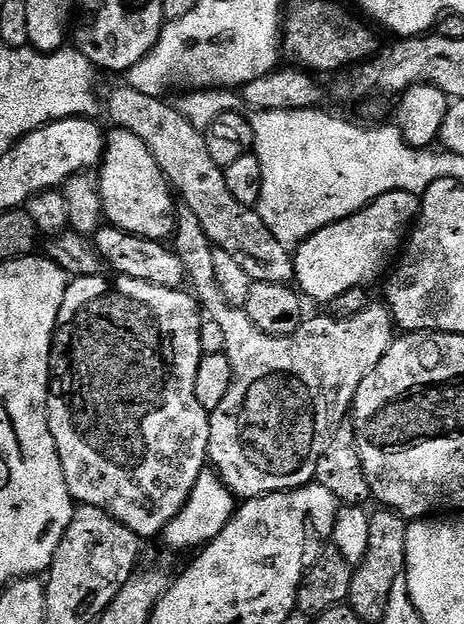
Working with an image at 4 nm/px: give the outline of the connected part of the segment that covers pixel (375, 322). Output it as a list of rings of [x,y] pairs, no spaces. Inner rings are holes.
[[[184,203],[175,209],[175,232],[171,245],[179,259],[183,259],[188,284],[193,284],[192,296],[204,316],[219,323],[223,331],[224,353],[231,363],[231,391],[227,391],[223,403],[209,414],[209,461],[212,468],[226,487],[241,499],[261,497],[265,493],[284,493],[286,489],[310,484],[316,478],[317,464],[327,443],[350,416],[359,383],[379,367],[379,359],[383,359],[393,346],[395,322],[392,313],[384,304],[370,303],[354,317],[310,316],[291,335],[267,335],[251,323],[242,306],[232,305],[227,295],[223,295],[223,287],[219,287],[215,279],[215,246],[207,239],[195,211]]]

